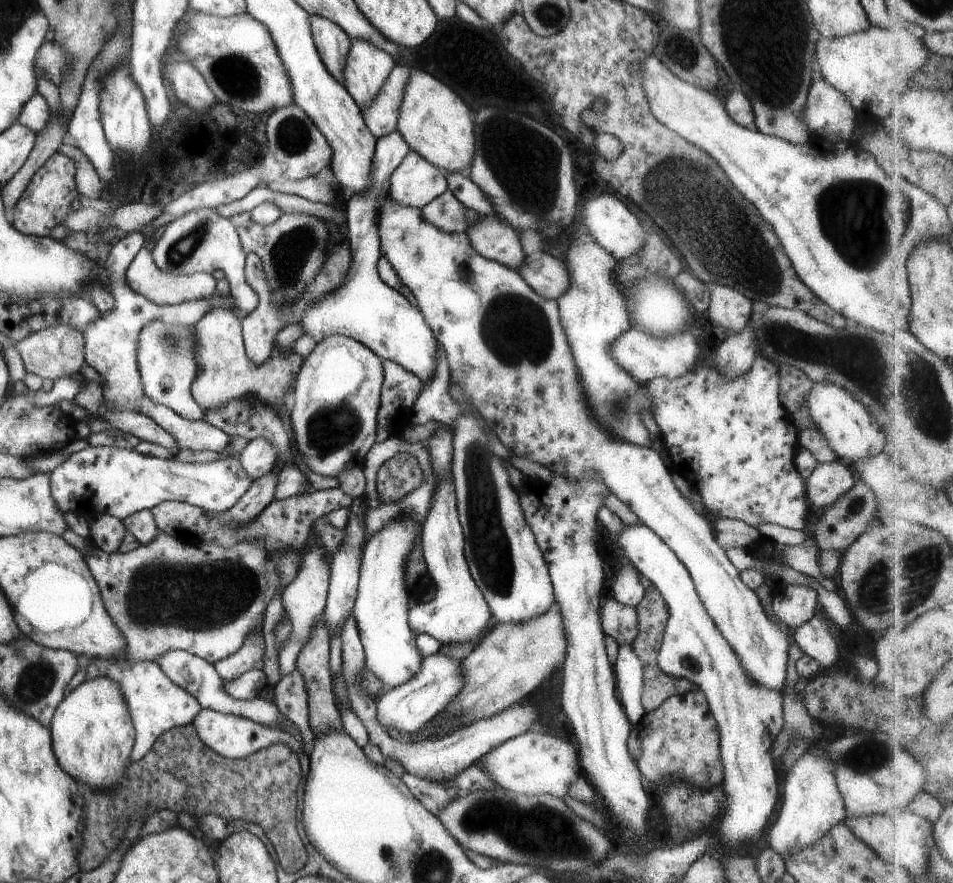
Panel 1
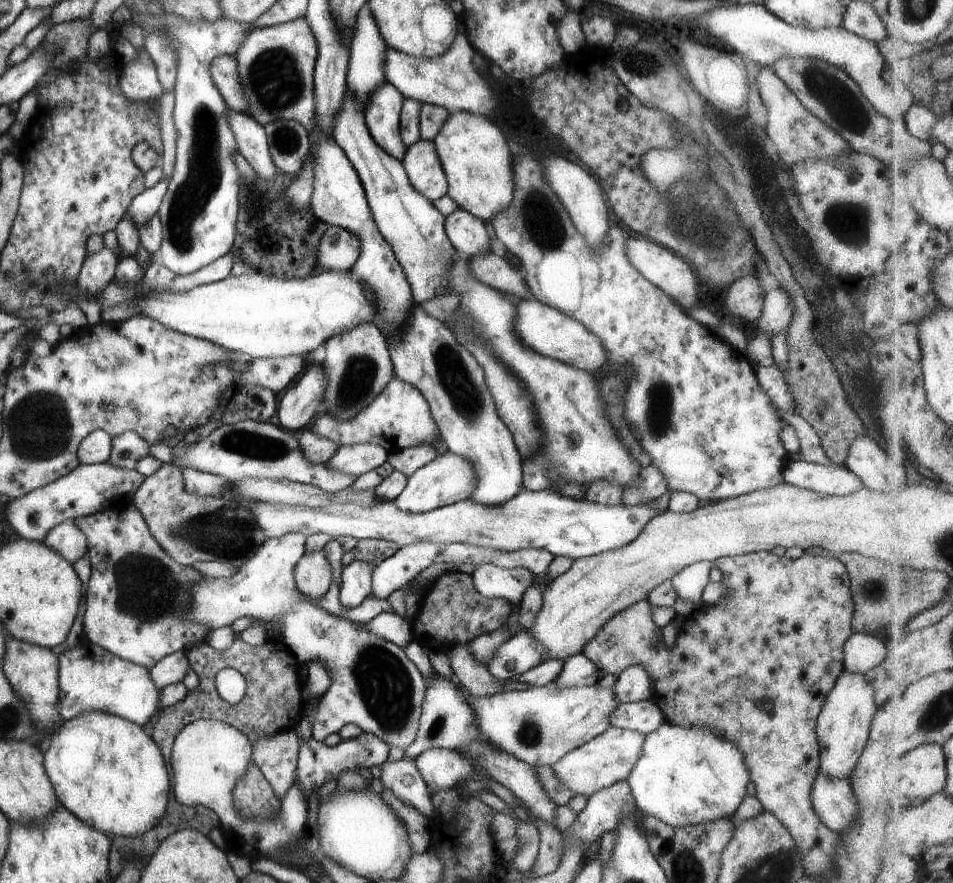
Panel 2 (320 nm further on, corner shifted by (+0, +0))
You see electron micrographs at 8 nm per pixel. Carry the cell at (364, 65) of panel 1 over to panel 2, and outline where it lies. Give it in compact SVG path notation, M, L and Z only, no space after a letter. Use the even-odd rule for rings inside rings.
M385 82L370 92L363 105L363 118L371 138L389 156L400 161L406 146L400 137L400 110L404 96L391 84Z

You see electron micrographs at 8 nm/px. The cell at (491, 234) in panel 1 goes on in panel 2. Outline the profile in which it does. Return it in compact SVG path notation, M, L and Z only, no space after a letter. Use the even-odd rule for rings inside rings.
M457 207L444 218L444 229L449 242L465 260L489 251L485 222Z

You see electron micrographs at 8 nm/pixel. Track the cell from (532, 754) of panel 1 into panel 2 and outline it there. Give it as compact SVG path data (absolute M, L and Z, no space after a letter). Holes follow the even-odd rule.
M609 726L585 744L566 752L550 766L550 769L563 787L569 789L574 795L588 798L596 790L629 776L634 762L642 752L644 738L643 733Z

